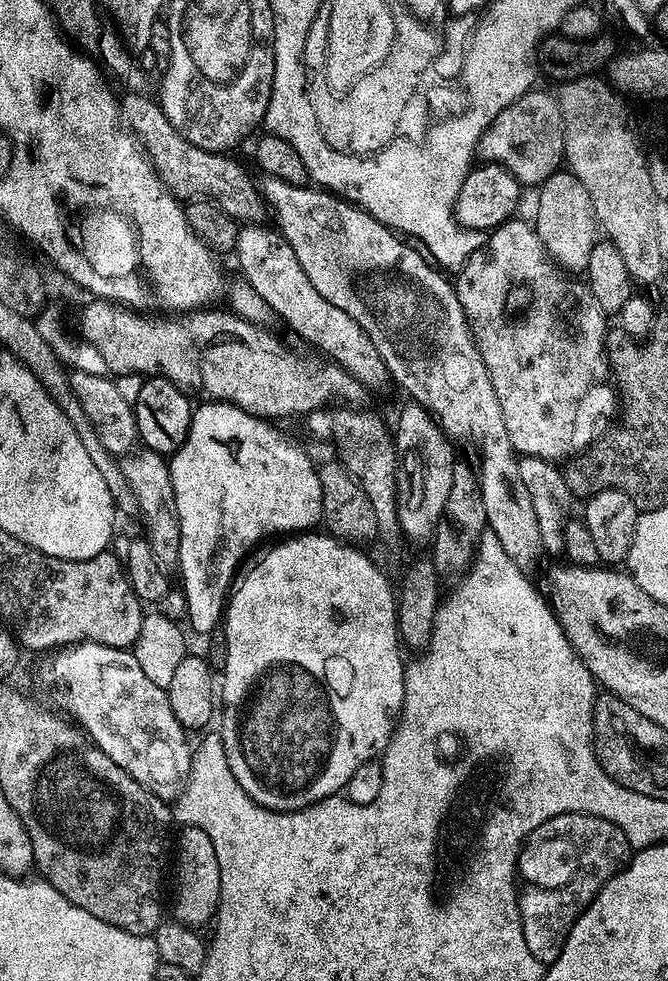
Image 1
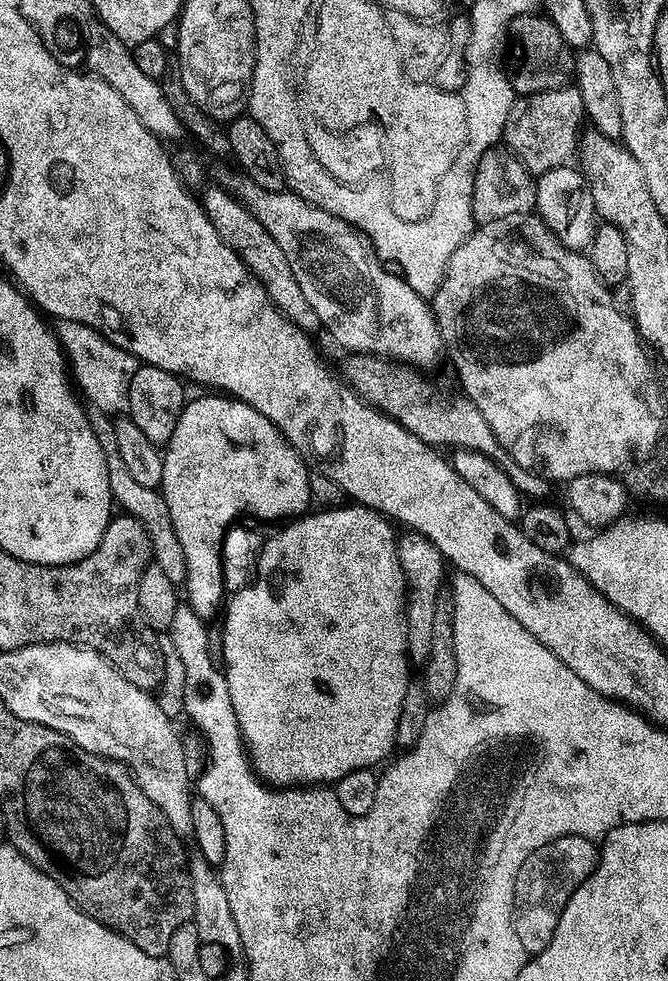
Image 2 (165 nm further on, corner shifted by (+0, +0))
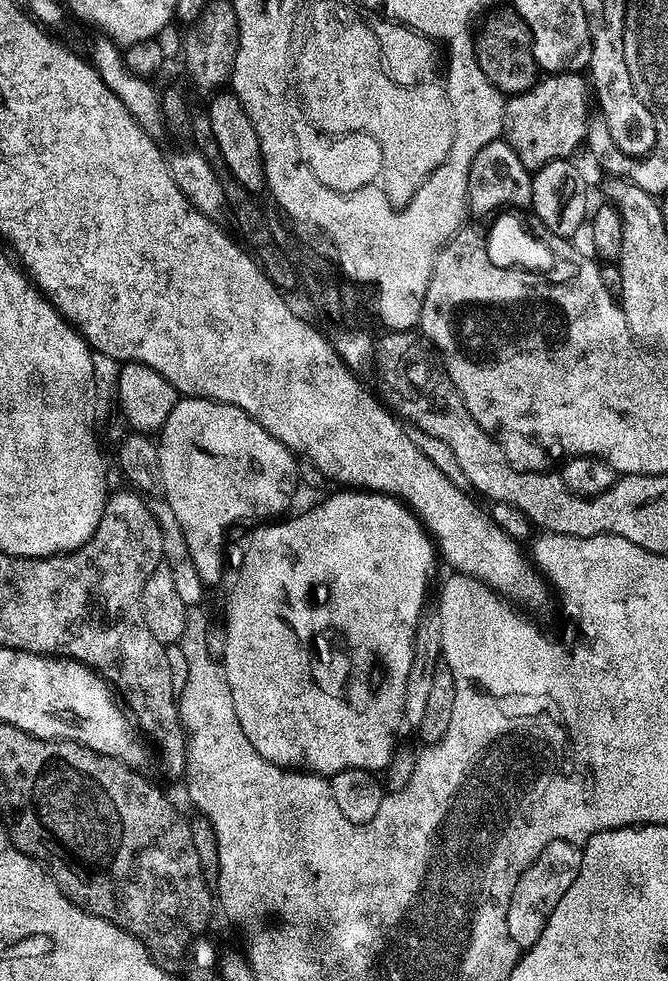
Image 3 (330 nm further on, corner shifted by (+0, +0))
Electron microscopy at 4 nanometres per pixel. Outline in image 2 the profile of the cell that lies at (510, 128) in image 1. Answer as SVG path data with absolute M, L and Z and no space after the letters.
M574 86L521 96L510 106L502 140L529 173L548 172L567 165L571 156L573 159L582 132L580 123L584 124L585 120L582 94Z

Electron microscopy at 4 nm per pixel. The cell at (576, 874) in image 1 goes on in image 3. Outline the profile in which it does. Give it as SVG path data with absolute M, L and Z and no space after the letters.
M559 840L550 842L542 854L524 871L514 886L514 894L510 894L510 906L506 914L506 926L510 930L510 938L517 949L526 950L542 938L550 914L558 902L562 902L562 894L574 886L574 878L578 878L578 870L582 866L582 851L577 845Z

